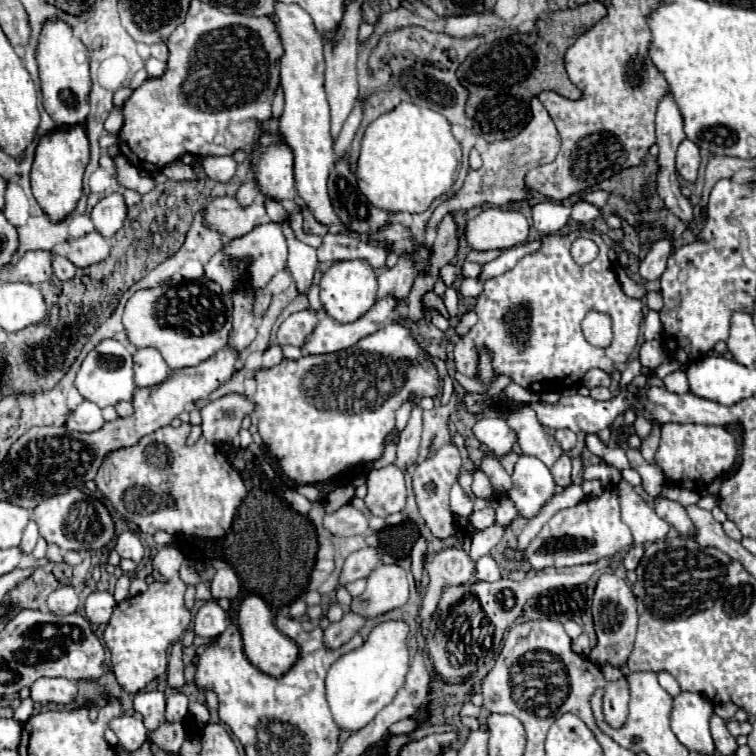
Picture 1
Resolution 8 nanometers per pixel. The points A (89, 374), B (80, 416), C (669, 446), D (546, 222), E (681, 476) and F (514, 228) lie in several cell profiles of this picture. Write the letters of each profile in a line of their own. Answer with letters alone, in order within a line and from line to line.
A
B
C E
D
F

